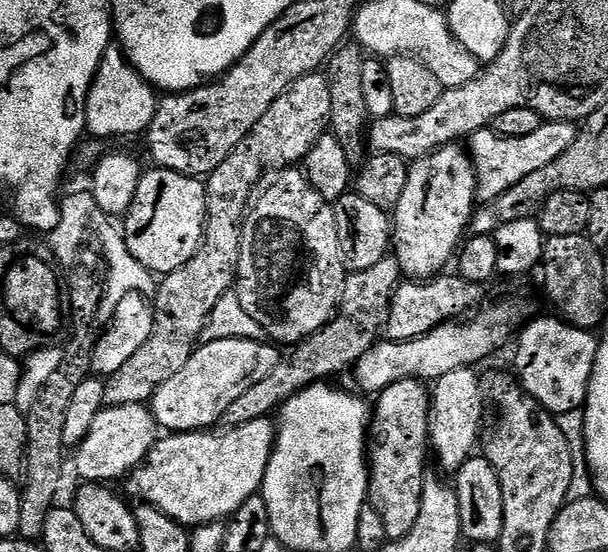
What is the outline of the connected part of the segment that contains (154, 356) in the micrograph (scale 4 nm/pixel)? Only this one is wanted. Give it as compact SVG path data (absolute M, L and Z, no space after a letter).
M315 71L298 78L298 82L291 84L274 102L274 106L258 118L258 126L254 126L254 130L238 142L226 162L222 162L206 178L208 217L204 223L204 240L186 266L167 273L161 284L159 281L154 292L154 330L129 360L104 380L104 403L107 407L147 405L158 386L174 378L174 374L190 362L204 336L204 327L220 307L220 300L233 291L240 257L240 230L254 196L252 187L259 182L264 164L275 170L299 165L306 154L310 154L310 146L314 146L314 142L329 131L330 118L330 86L326 76Z

